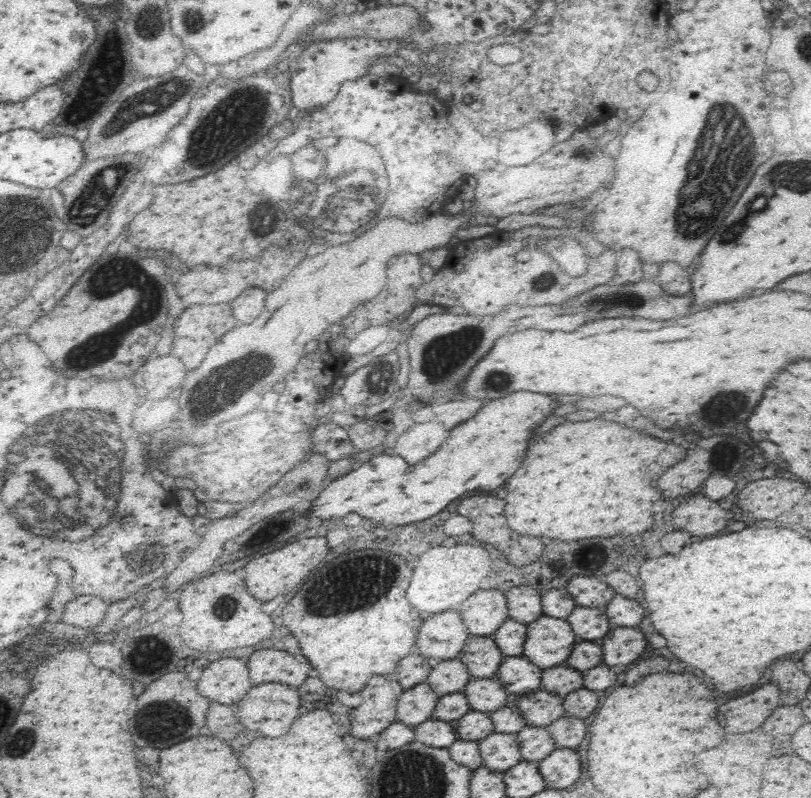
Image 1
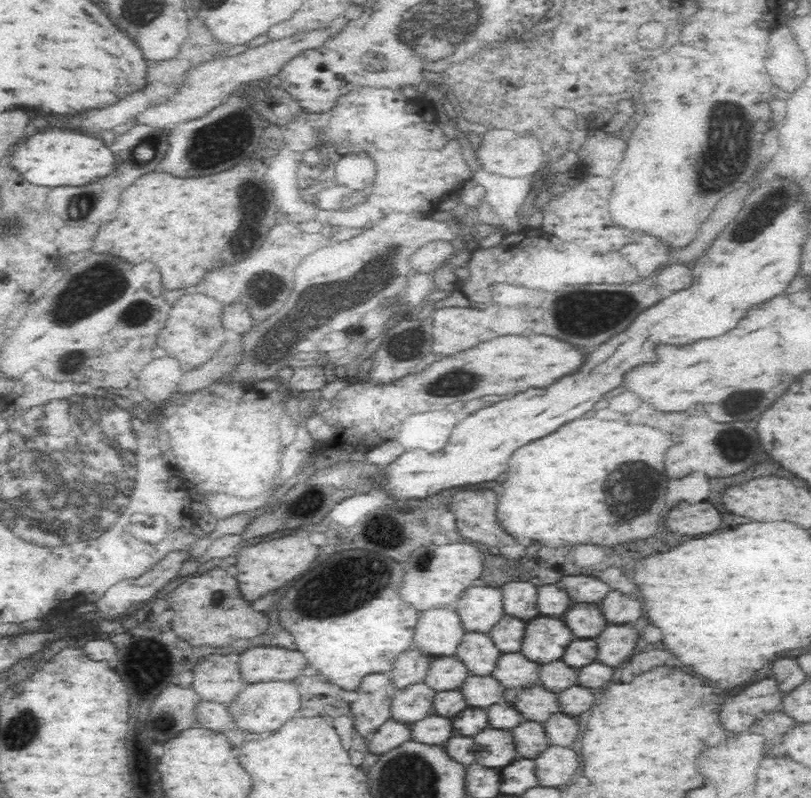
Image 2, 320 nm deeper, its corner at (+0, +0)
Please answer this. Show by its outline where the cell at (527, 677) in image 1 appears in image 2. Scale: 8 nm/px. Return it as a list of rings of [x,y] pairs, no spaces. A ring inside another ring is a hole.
[[[521,652],[503,653],[498,660],[492,677],[498,679],[510,694],[520,686],[530,687],[538,680],[538,664],[530,662]]]

